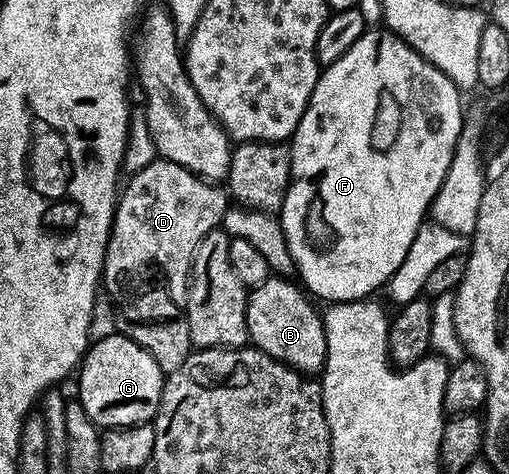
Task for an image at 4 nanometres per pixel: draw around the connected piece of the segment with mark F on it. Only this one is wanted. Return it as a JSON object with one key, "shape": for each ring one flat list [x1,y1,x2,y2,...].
{"shape":[[367,30,335,63,328,65,318,75,317,85,311,94,309,104,305,107,303,118,299,126,293,131,291,137,291,174,293,179,289,182,289,189,279,213,281,231,287,238,287,246,291,250,291,258,297,267,297,276,300,283,318,301,340,302,343,300,364,300,374,295,376,288,384,289,392,275,399,270,416,232,426,223,427,213,430,211,440,184,451,166,452,156,455,154,456,142,459,140,461,121,463,115,462,93,457,85,447,78,447,74,440,72,431,61,423,59,412,46,406,44,400,36,388,30]]}

